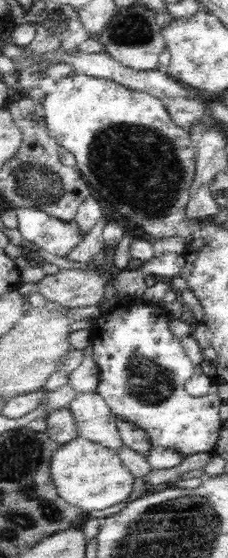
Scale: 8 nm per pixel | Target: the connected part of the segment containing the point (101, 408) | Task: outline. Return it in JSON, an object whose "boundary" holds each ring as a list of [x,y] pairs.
{"boundary":[[[98,391],[75,392],[68,409],[77,421],[79,437],[98,442],[115,451],[123,443],[115,425],[115,415]]]}

